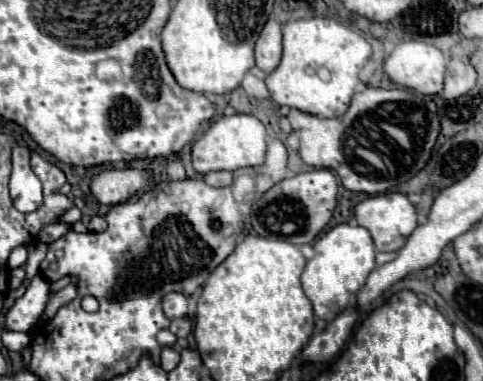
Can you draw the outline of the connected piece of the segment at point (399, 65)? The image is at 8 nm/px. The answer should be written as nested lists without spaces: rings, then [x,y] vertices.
[[[404,41],[388,55],[384,71],[398,85],[422,95],[436,95],[444,87],[446,57],[434,45]]]

